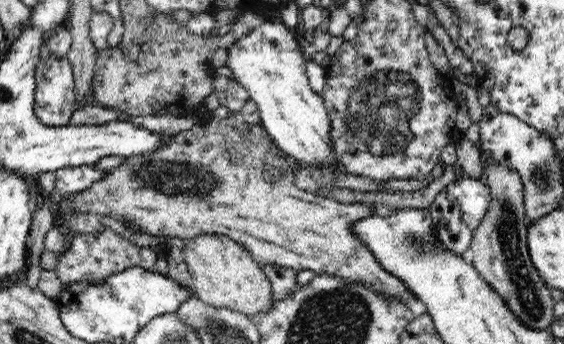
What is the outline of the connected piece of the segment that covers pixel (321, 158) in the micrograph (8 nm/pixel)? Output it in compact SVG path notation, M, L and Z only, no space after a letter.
M266 20L228 49L226 68L258 107L262 126L295 166L336 166L329 146L330 119L322 97L309 83L308 57L296 44L294 31L283 22Z

